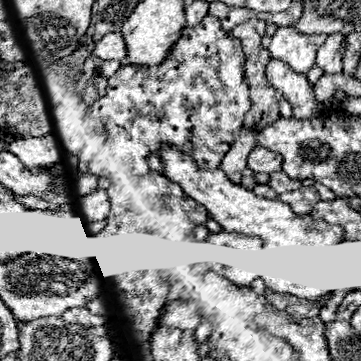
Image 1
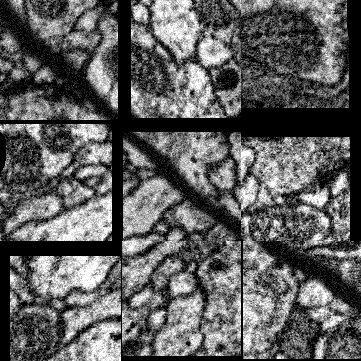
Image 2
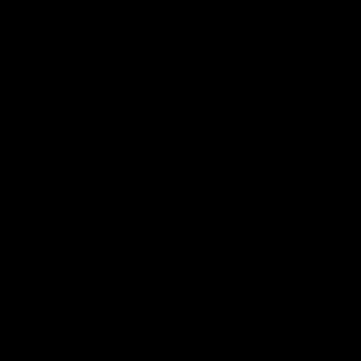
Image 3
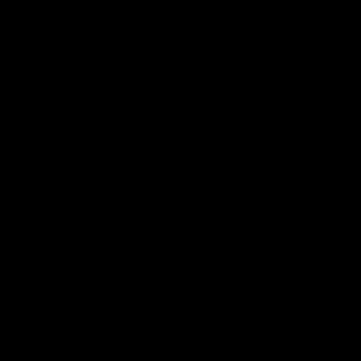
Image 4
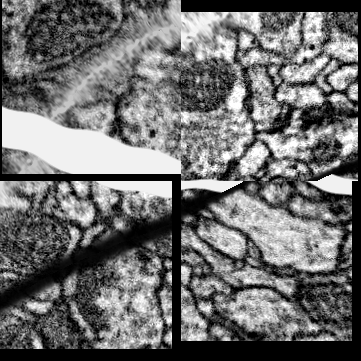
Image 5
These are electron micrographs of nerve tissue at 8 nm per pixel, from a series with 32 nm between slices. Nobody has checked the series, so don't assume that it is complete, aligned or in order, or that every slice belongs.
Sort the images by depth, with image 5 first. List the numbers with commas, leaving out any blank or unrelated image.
5, 2, 1

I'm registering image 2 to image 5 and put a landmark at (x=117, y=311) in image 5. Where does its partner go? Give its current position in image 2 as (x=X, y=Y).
(x=248, y=312)

